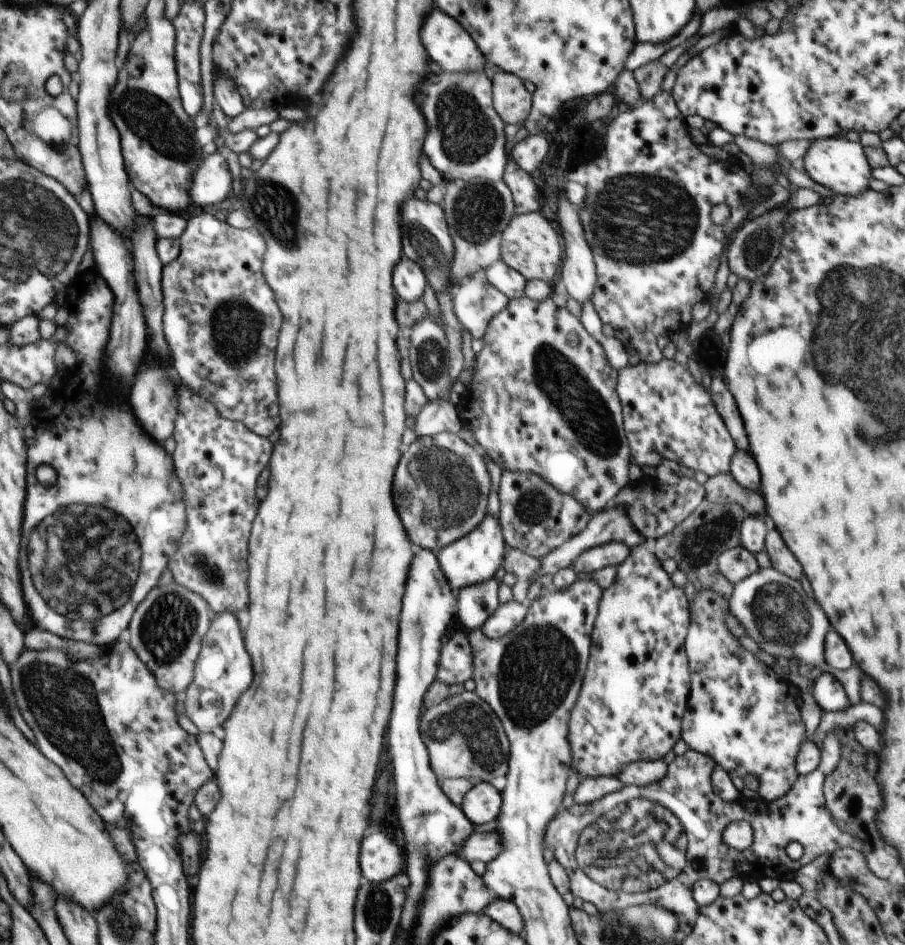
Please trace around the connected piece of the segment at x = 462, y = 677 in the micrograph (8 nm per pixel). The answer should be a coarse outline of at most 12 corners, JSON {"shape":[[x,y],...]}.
{"shape":[[454,632],[442,645],[436,680],[473,678],[472,646]]}

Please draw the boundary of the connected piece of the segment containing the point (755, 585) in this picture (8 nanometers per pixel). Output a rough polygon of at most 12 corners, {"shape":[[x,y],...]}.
{"shape":[[759,568],[728,606],[747,636],[793,668],[820,668],[861,700],[861,670],[826,664],[832,626],[811,623],[799,580]]}

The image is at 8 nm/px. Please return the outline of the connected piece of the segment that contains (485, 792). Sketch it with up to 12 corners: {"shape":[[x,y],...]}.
{"shape":[[479,781],[464,795],[462,812],[472,824],[496,820],[500,787]]}

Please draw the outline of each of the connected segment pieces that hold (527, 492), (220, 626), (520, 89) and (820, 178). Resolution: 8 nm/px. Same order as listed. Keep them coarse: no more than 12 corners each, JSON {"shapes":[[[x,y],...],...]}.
{"shapes":[[[502,471],[505,544],[537,559],[582,532],[582,502]],[[218,613],[182,696],[200,733],[252,684],[238,620]],[[506,71],[492,79],[493,104],[505,124],[522,127],[533,95]],[[854,135],[810,141],[808,176],[834,195],[858,196],[872,176]]]}

